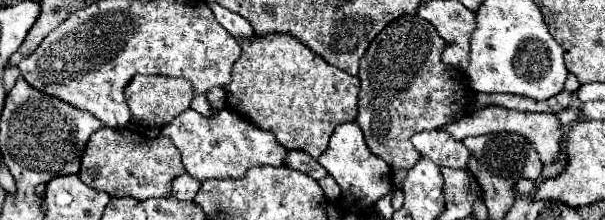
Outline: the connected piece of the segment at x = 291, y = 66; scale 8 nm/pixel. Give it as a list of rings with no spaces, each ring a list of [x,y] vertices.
[[[286,33],[240,41],[240,45],[242,57],[234,63],[232,83],[226,87],[228,109],[274,133],[282,147],[300,149],[318,159],[326,151],[332,131],[356,119],[360,79],[328,65]]]

